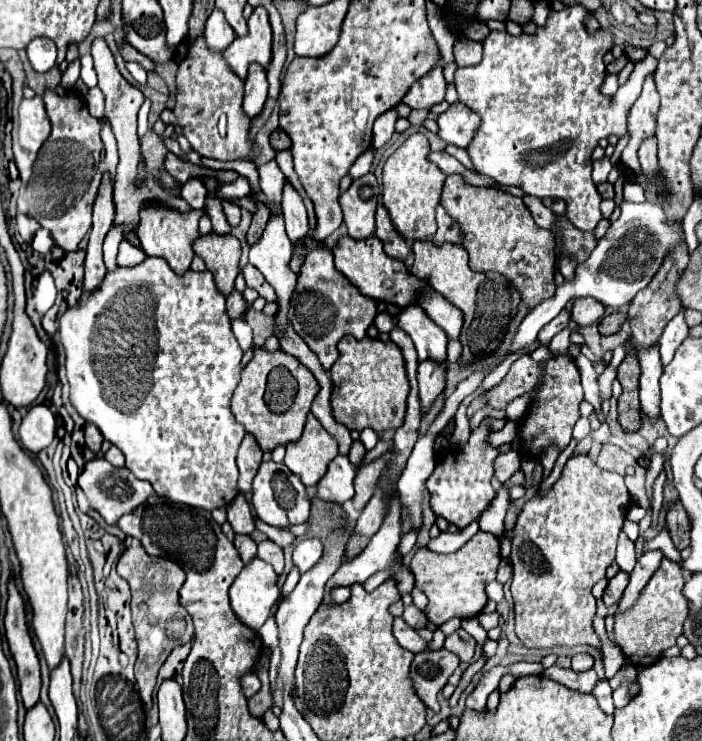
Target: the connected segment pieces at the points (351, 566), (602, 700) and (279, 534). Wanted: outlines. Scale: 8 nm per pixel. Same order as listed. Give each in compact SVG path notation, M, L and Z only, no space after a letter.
M390 492L390 494L386 494L386 514L384 514L384 522L382 522L380 530L374 534L370 544L364 548L364 552L356 560L344 562L338 568L338 572L330 578L330 584L326 584L324 602L332 602L328 596L328 590L332 590L334 586L350 586L354 582L366 582L372 574L376 574L380 570L388 570L392 574L392 580L396 580L400 594L410 594L414 588L414 574L410 572L408 566L404 566L404 560L402 560L404 556L398 552L400 540L402 540L402 502L400 502L398 492Z
M600 680L594 690L592 690L594 698L598 700L600 708L606 712L606 714L612 714L614 712L614 704L612 704L612 688L608 684L608 680Z
M257 517L254 518L255 520L255 526L258 530L264 532L270 540L273 542L276 542L283 550L288 547L293 540L295 539L295 536L284 529L276 529L264 522L262 522Z

